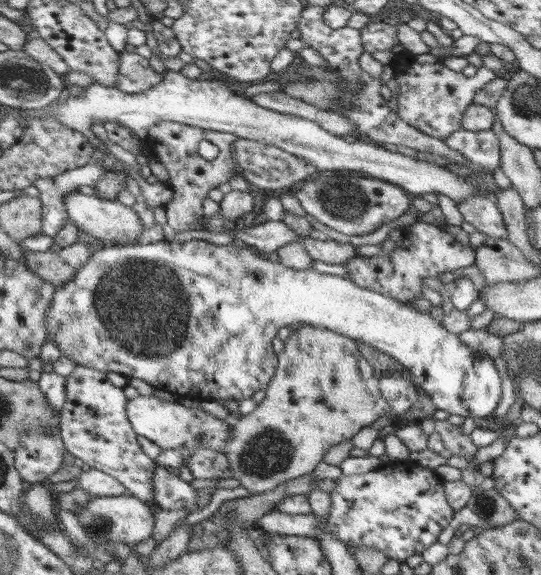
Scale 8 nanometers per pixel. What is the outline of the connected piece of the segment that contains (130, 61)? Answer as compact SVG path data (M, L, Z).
M125 52L119 56L117 88L125 93L139 93L157 85L165 77L149 66L149 61L135 52Z

